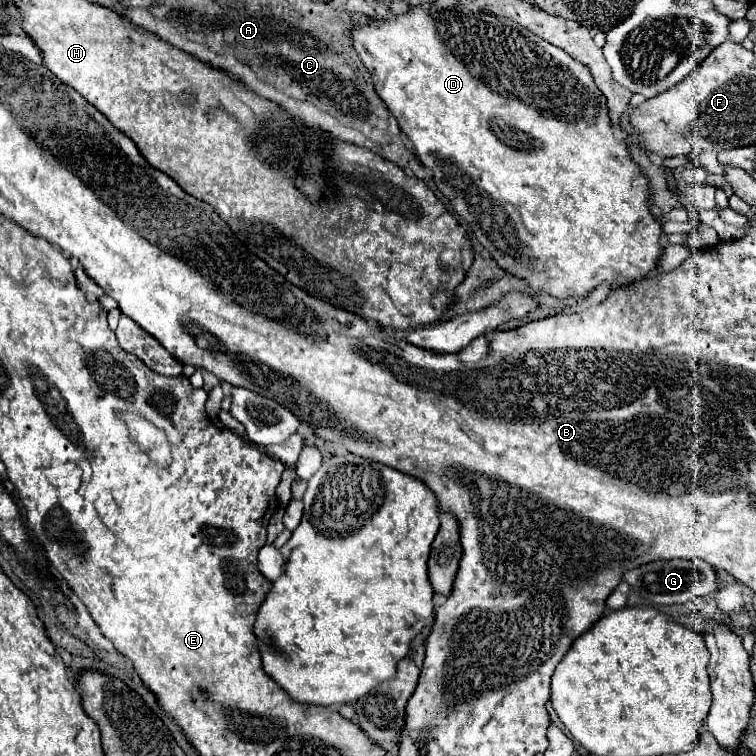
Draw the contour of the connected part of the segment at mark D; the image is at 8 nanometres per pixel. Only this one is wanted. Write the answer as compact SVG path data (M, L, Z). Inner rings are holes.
M440 1L432 5L410 7L404 15L396 15L394 19L372 17L366 23L358 23L352 27L350 39L354 51L362 59L368 73L372 75L372 83L378 97L396 117L402 133L412 141L420 163L432 169L434 183L438 185L438 189L450 199L454 211L472 227L476 239L490 251L490 255L502 269L526 279L534 291L546 291L558 299L588 295L592 287L598 287L604 281L612 281L612 285L624 287L630 281L648 277L654 271L656 261L662 253L660 247L662 227L656 223L656 219L650 215L648 209L648 199L650 199L648 179L642 175L640 167L630 159L626 143L614 137L608 119L606 99L594 85L590 71L582 63L574 61L568 53L546 43L544 39L536 37L532 31L524 29L522 25L516 25L514 21L490 13L470 11L464 5L442 7Z

